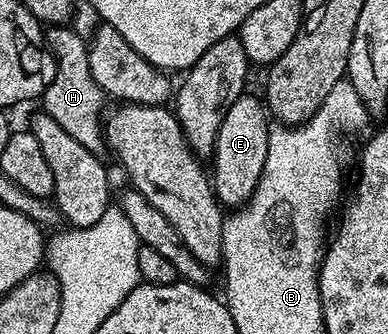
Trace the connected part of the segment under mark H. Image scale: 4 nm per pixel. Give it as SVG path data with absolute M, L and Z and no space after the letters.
M53 25L46 33L46 48L54 62L54 72L40 101L43 103L43 112L57 120L87 150L99 154L106 143L102 126L106 95L98 87L98 83L94 83L94 75L90 75L88 41L68 25Z

